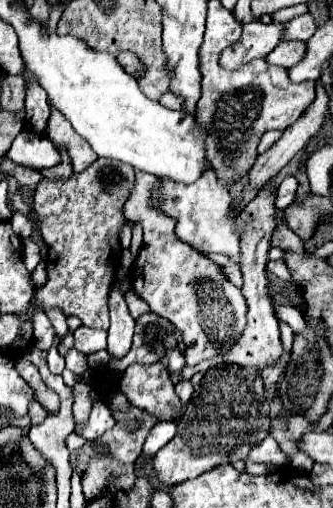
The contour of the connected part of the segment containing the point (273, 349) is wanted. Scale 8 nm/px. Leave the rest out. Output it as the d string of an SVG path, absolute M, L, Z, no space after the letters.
M271 185L263 187L257 193L257 197L241 211L241 215L237 219L239 219L237 221L237 231L239 231L239 239L241 239L239 267L241 267L241 273L243 273L241 293L247 301L247 327L243 331L243 337L229 349L229 353L202 361L195 367L185 365L181 369L181 373L171 373L169 371L169 377L171 377L173 385L177 385L179 381L185 381L185 379L191 379L197 371L207 371L219 365L239 365L239 367L253 367L253 369L261 371L263 367L273 365L283 353L281 337L279 337L279 323L273 317L273 305L271 305L271 299L267 295L269 279L267 279L267 273L265 273L265 265L267 265L267 259L269 259L267 251L271 247L271 233L275 229L275 189Z

